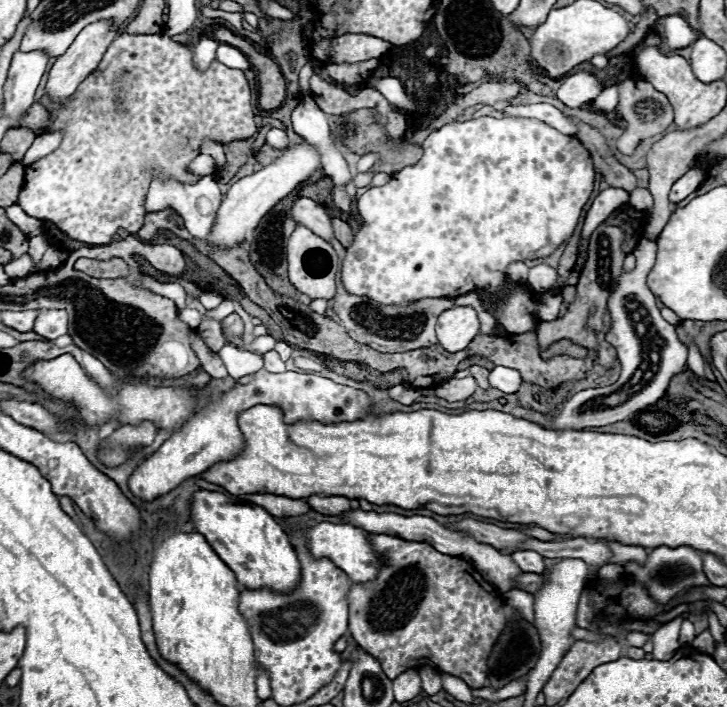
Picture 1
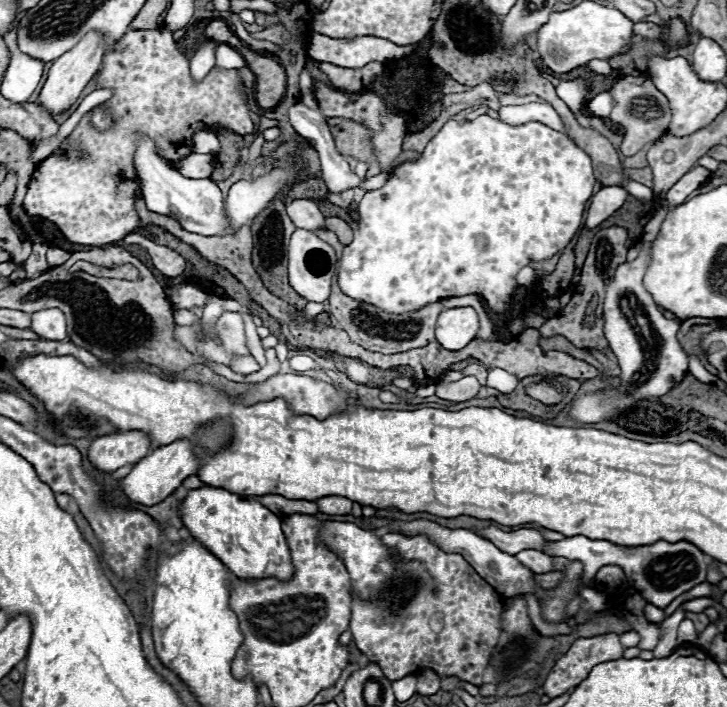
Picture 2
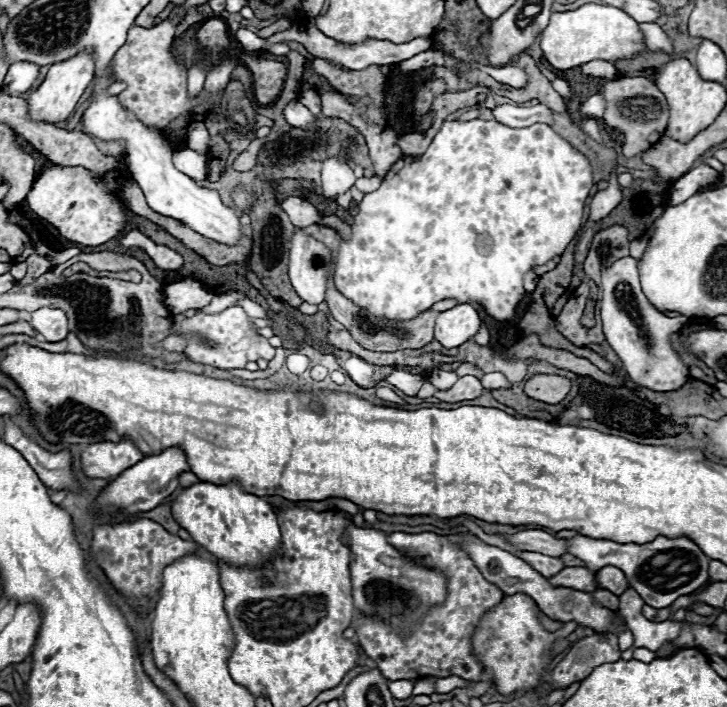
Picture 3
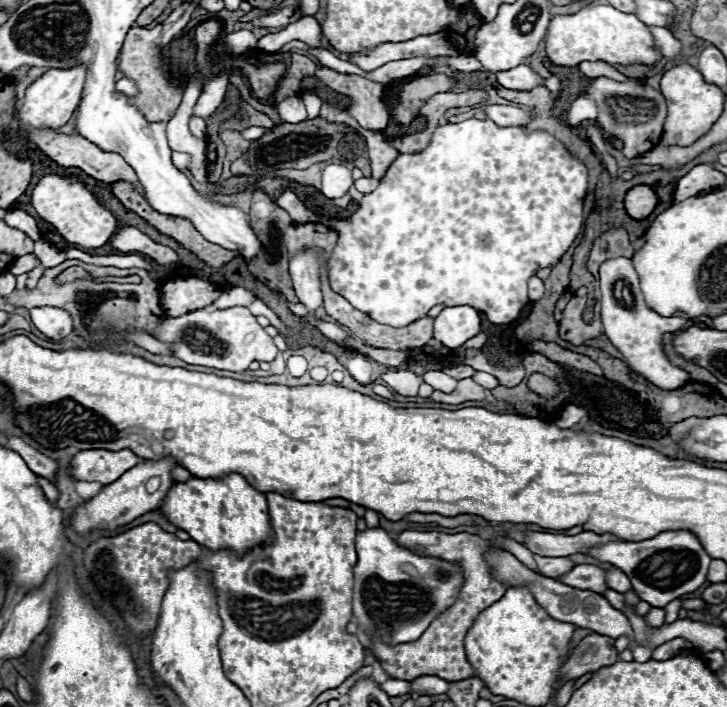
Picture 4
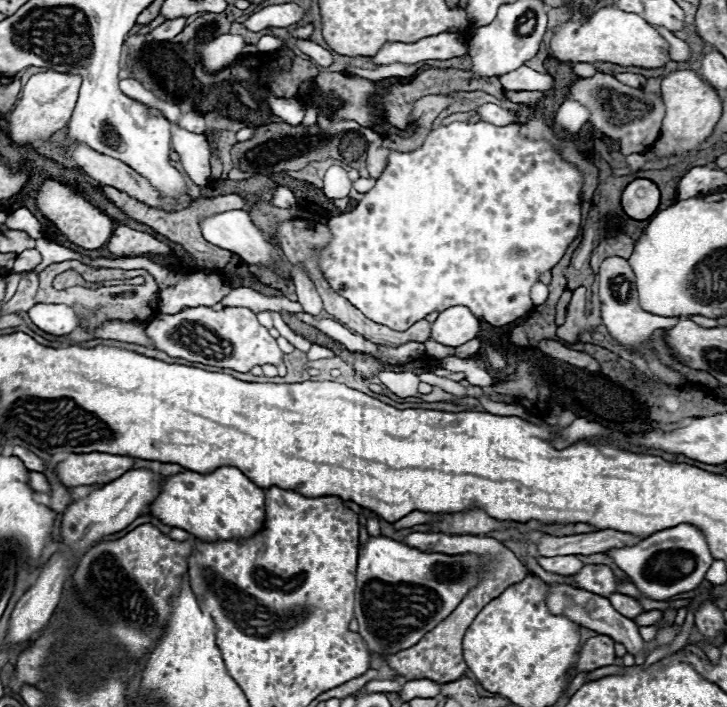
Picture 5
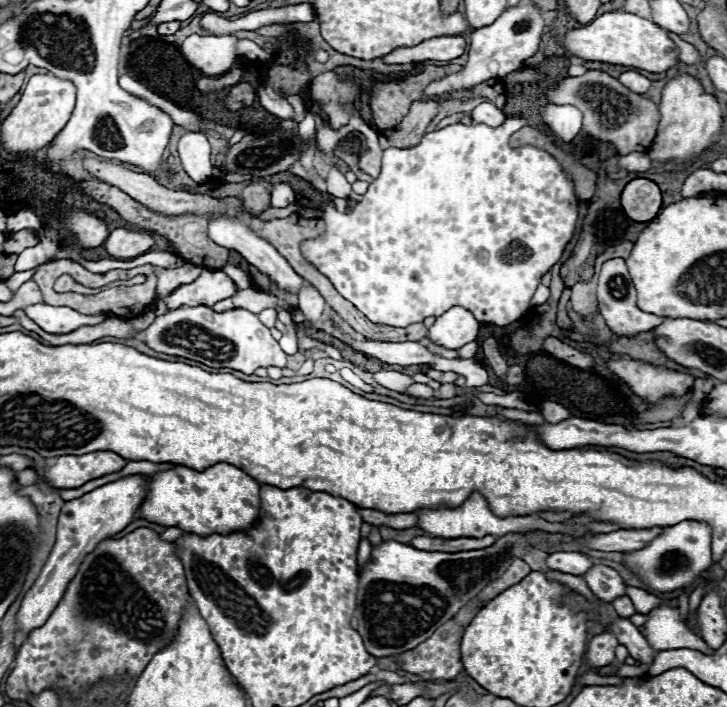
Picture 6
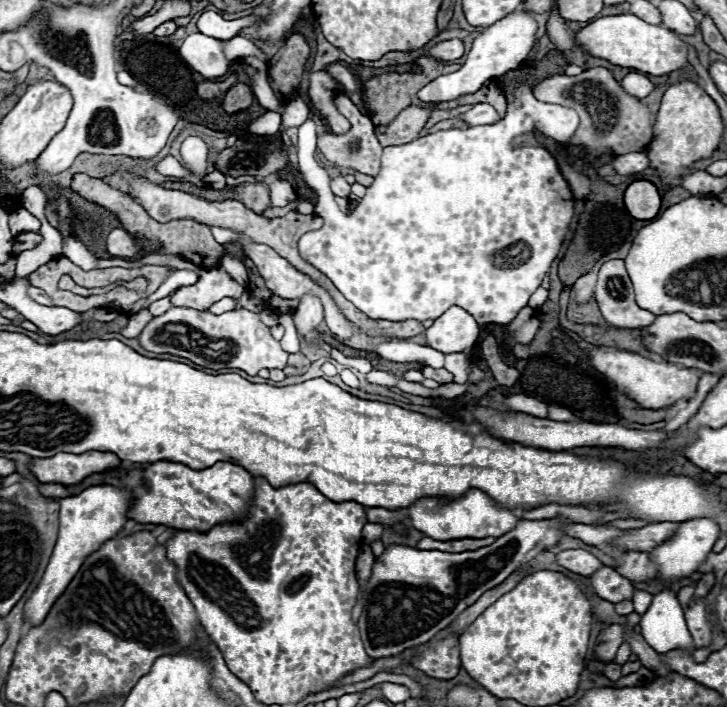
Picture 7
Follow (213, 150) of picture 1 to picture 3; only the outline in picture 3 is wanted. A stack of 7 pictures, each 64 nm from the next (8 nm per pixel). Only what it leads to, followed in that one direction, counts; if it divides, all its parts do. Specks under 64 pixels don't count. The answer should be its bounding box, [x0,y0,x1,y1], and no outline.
[188,121,212,154]

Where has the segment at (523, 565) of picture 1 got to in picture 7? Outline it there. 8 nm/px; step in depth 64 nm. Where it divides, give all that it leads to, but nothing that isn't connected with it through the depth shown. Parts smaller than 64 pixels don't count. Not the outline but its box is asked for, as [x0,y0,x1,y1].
[556,550,602,576]

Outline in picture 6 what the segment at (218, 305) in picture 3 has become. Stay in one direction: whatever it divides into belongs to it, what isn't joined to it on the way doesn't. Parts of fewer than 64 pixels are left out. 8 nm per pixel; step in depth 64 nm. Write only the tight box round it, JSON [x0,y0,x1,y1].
[232,288,298,314]

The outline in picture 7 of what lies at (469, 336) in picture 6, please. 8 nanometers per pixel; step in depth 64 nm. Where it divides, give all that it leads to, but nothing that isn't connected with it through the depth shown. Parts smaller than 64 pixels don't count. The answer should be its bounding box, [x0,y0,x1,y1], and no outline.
[424,306,480,354]

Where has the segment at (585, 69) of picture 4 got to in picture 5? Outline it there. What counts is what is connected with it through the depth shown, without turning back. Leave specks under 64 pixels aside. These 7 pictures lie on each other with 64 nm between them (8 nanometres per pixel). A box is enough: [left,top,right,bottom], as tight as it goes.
[574,62,646,88]

